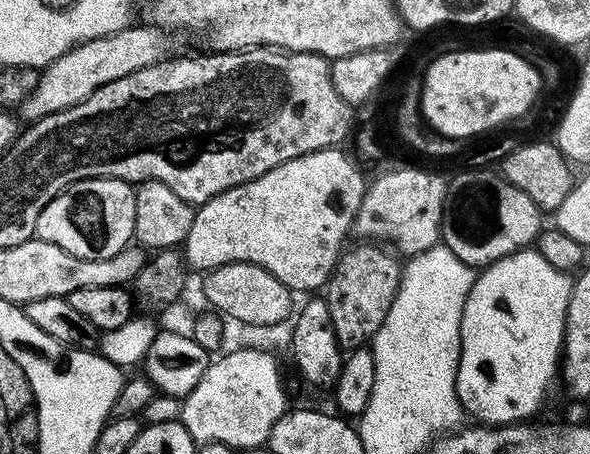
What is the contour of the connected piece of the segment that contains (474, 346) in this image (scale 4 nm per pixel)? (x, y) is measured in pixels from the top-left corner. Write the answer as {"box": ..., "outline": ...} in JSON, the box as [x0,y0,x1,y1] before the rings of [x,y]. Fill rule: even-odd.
{"box":[457,248,573,426],"outline":[[[526,248],[515,252],[511,256],[501,258],[490,266],[484,267],[474,277],[473,287],[465,301],[463,308],[463,320],[461,321],[461,359],[457,369],[457,395],[461,401],[462,411],[466,415],[474,414],[476,421],[481,424],[503,426],[506,424],[521,424],[529,418],[545,402],[553,381],[558,381],[559,367],[563,361],[563,347],[565,344],[565,317],[569,307],[569,297],[573,291],[573,282],[566,271],[553,267],[544,259],[544,256],[536,248]]]}

